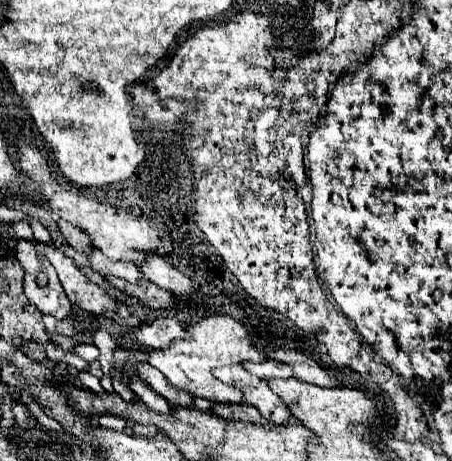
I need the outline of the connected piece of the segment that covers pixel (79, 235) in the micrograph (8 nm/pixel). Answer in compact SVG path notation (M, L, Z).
M58 220L58 228L60 228L62 236L66 238L66 242L68 242L74 250L84 252L84 254L90 252L90 248L88 248L88 234L84 234L84 232L78 230L76 226L68 224L66 220Z

